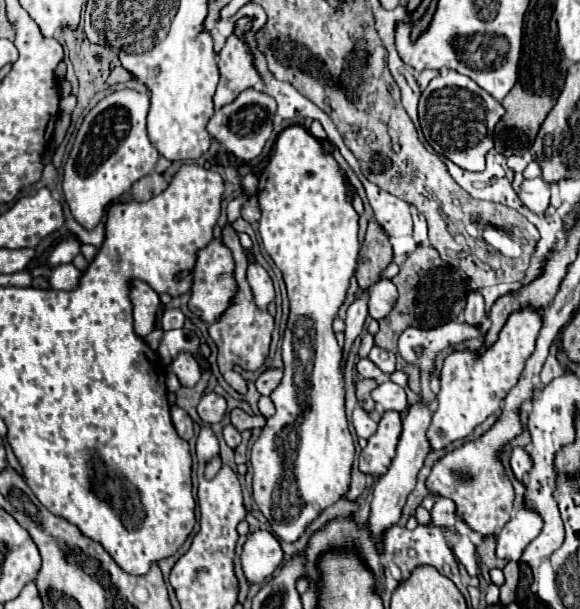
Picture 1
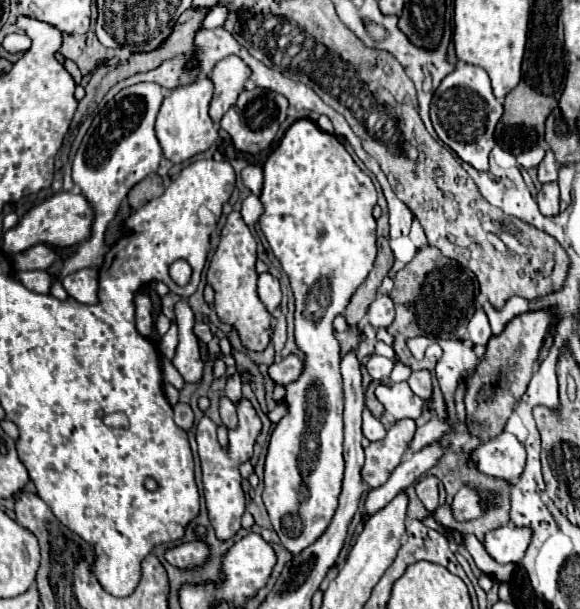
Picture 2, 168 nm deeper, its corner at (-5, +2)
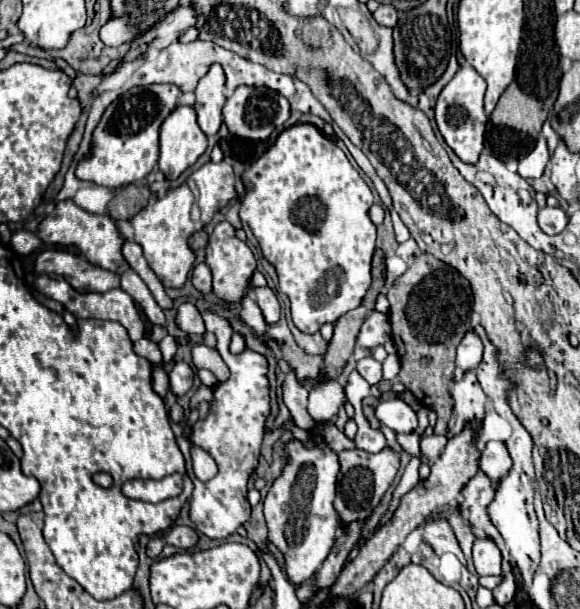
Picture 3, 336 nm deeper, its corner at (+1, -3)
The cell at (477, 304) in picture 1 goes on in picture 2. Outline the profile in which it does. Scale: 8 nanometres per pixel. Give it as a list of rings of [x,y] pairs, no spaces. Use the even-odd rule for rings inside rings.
[[[478,307],[476,313],[472,315],[470,323],[468,323],[468,339],[474,345],[486,345],[488,339],[490,339],[490,335],[492,335],[492,331],[490,331],[488,317],[486,317],[484,309]]]

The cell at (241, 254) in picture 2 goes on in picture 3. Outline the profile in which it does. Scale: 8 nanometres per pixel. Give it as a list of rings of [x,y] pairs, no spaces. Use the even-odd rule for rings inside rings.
[[[220,222],[216,224],[214,232],[210,234],[208,246],[206,246],[206,264],[212,270],[214,276],[214,292],[224,298],[226,302],[238,302],[244,294],[248,294],[248,278],[256,270],[256,260],[252,250],[246,246],[246,242],[238,240],[234,234],[234,228],[230,222]]]

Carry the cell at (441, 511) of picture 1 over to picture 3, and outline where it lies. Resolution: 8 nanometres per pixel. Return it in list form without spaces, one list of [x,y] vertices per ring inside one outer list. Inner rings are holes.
[[[478,470],[478,474],[474,478],[470,478],[470,482],[464,486],[464,506],[470,508],[470,522],[474,528],[482,528],[486,532],[488,538],[492,538],[498,548],[506,554],[506,544],[504,540],[500,538],[500,534],[496,532],[496,528],[492,526],[492,522],[488,520],[488,514],[486,514],[486,508],[488,504],[492,502],[494,498],[494,488],[492,488],[492,482],[490,478]]]

